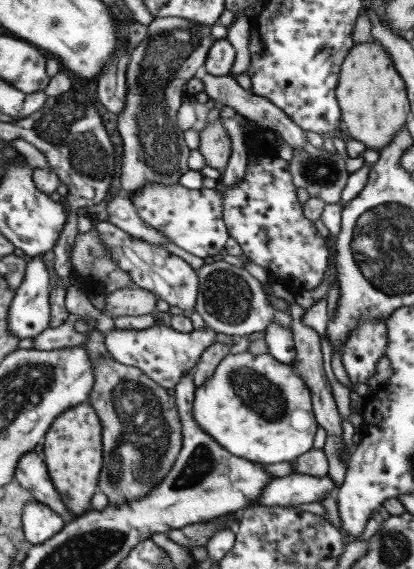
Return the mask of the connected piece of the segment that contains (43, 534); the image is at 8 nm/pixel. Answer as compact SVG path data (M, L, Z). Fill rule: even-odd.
M39 501L27 503L23 507L21 521L24 538L31 545L45 543L65 527L65 521L61 516L49 505Z

